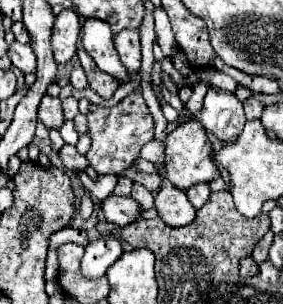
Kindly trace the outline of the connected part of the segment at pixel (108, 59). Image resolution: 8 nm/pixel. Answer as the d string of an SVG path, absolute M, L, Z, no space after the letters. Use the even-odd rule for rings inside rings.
M86 19L82 43L84 43L84 49L94 59L94 63L100 71L114 77L118 81L118 85L124 85L130 81L130 73L120 63L118 51L112 43L112 31L104 21Z

